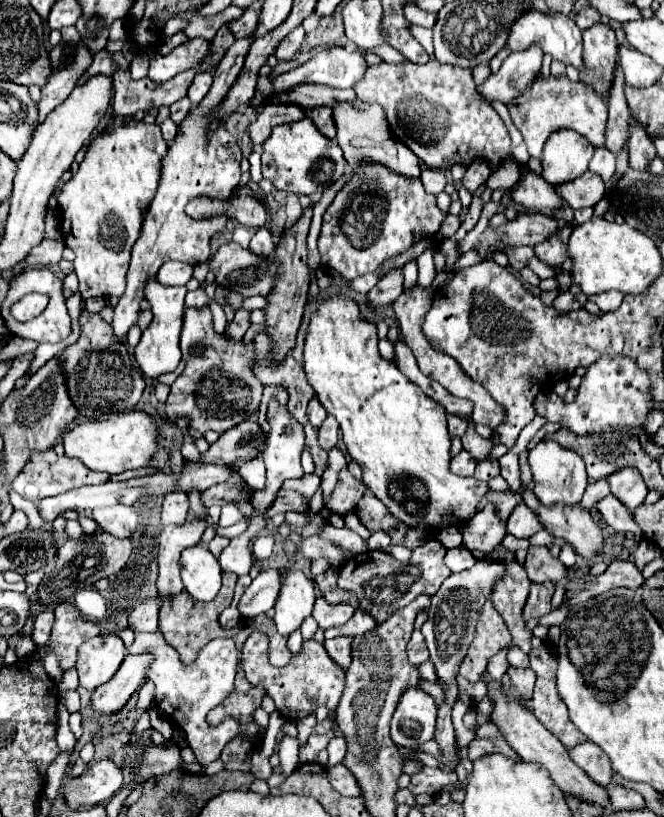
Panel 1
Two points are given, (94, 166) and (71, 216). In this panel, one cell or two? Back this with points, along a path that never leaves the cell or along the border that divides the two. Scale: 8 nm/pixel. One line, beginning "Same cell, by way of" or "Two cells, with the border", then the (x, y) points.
Same cell, by way of (79, 206)

